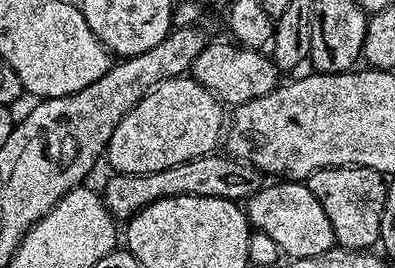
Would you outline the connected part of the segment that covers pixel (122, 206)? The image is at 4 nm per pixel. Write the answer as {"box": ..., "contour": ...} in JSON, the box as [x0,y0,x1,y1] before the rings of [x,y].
{"box":[100,153,264,221],"contour":[[[211,153],[204,157],[196,157],[192,161],[184,161],[180,165],[172,165],[172,169],[160,169],[156,173],[140,173],[139,175],[111,174],[106,188],[100,194],[106,208],[115,220],[128,221],[140,209],[157,199],[195,195],[196,197],[216,197],[235,201],[249,200],[264,185],[263,176],[250,163],[231,157],[226,153]]]}

